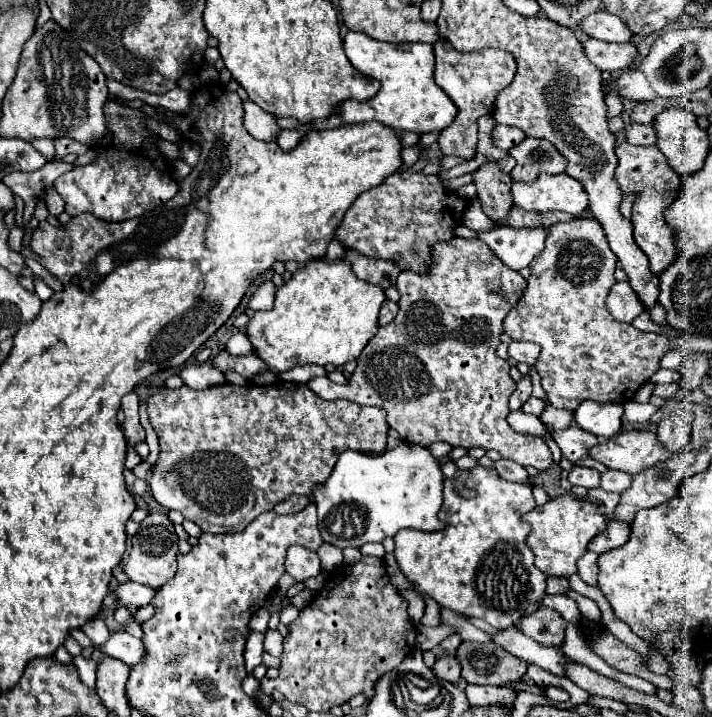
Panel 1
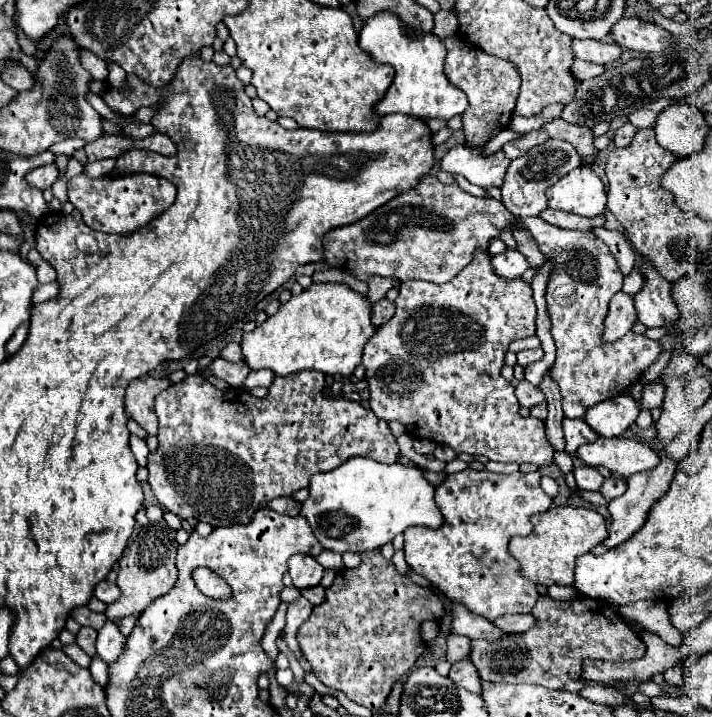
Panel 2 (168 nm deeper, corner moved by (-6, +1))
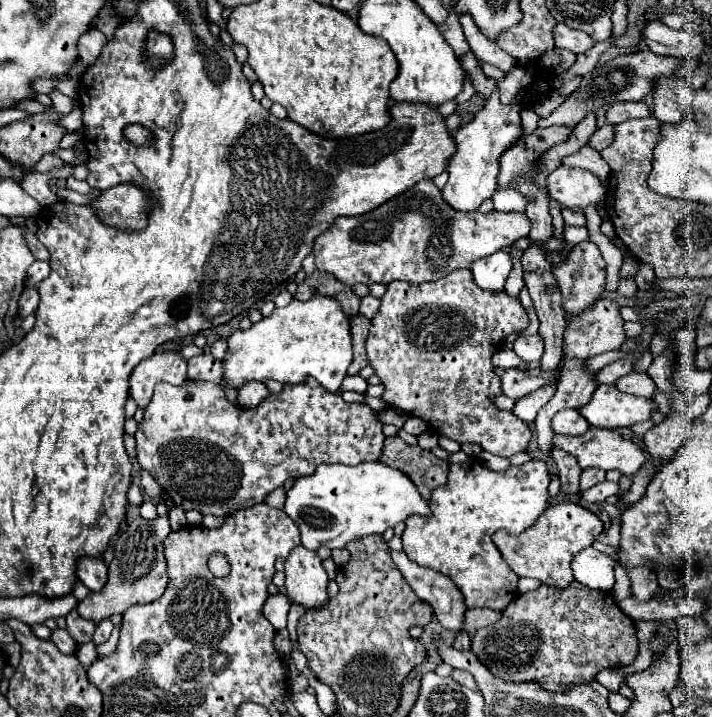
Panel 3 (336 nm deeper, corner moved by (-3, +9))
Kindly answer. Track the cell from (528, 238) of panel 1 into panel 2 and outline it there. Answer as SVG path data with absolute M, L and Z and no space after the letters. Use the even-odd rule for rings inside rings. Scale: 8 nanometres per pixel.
M507 248L507 252L499 256L493 256L491 264L493 264L495 274L505 280L521 278L521 274L529 268L529 262L525 260L525 256L521 256L519 250L511 250L511 248Z

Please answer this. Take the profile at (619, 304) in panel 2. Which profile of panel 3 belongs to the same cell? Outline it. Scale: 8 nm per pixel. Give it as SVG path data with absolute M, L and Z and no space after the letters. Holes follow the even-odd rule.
M602 298L590 310L568 320L568 326L564 330L564 358L592 358L608 350L618 350L624 340L626 332L622 332L620 304L612 298Z

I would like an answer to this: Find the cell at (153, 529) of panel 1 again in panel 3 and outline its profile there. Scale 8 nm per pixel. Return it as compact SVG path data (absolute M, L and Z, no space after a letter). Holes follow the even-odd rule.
M168 516L164 518L136 518L126 524L126 528L114 540L114 560L108 566L108 582L100 592L88 594L78 604L78 614L82 618L100 622L102 618L110 618L112 614L124 614L134 604L148 604L160 598L168 584L168 570L164 558L164 540L170 534Z

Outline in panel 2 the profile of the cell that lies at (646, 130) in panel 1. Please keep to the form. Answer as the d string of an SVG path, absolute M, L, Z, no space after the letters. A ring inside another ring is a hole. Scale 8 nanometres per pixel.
M629 122L623 124L623 126L613 134L613 144L615 144L617 148L629 144L629 140L633 140L635 132L637 132L637 128L633 128L633 124L629 124Z

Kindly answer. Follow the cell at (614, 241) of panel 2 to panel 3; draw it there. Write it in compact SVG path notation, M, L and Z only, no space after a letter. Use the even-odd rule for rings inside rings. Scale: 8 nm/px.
M620 278L617 293L621 296L630 298L637 292L637 285L633 278Z

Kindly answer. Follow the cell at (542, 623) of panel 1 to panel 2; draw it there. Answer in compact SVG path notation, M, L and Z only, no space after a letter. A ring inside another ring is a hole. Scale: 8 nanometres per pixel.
M505 614L499 616L497 620L493 620L493 624L503 630L503 632L527 632L529 628L533 628L533 616L525 614L525 616L517 616L517 614Z

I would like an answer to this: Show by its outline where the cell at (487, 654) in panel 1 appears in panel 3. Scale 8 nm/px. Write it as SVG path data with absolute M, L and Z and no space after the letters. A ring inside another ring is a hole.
M572 582L568 588L554 588L542 584L534 592L518 596L506 606L502 618L488 628L480 628L472 636L472 652L494 674L514 682L540 682L546 690L560 692L570 684L590 682L594 676L614 664L632 664L638 656L638 640L634 622L618 608L610 592L600 592Z

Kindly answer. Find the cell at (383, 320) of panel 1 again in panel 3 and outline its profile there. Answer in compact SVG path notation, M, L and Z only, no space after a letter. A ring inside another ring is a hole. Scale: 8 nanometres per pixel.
M364 296L362 304L360 304L360 314L364 314L366 318L372 318L374 314L378 314L378 308L380 308L380 298Z

